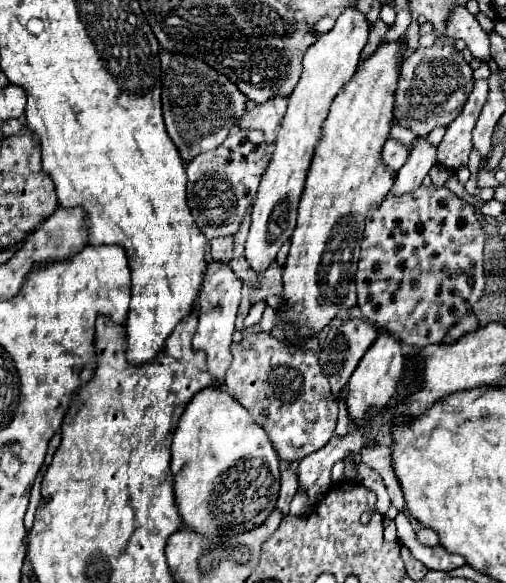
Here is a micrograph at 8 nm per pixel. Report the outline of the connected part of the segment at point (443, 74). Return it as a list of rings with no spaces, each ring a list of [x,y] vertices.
[[[434,44],[430,48],[418,48],[404,60],[400,70],[394,94],[394,118],[400,116],[396,124],[410,128],[418,138],[426,138],[434,128],[446,128],[462,112],[472,88],[472,68],[454,46]]]

